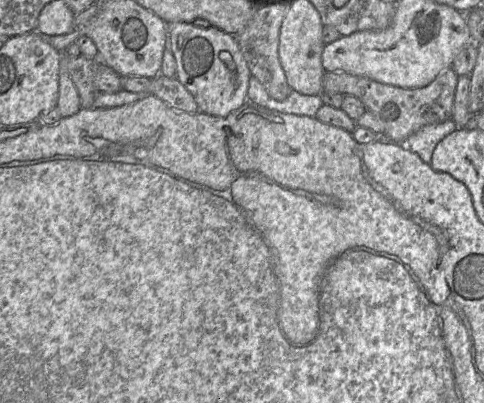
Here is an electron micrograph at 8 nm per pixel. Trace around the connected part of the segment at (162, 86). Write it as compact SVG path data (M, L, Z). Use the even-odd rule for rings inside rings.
M161 74L151 79L150 93L178 110L195 113L199 111L192 94L176 78Z

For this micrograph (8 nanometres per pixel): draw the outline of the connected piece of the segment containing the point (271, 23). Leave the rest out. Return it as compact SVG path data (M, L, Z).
M283 3L268 7L255 7L255 13L249 23L241 33L235 35L250 74L263 85L269 96L277 101L285 100L291 91L294 91L287 82L278 54L280 28L291 5Z

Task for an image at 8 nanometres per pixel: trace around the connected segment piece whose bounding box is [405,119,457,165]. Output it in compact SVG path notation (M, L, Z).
M452 119L438 124L429 124L411 134L405 141L406 147L415 152L423 162L430 165L433 151L443 138L457 130Z

